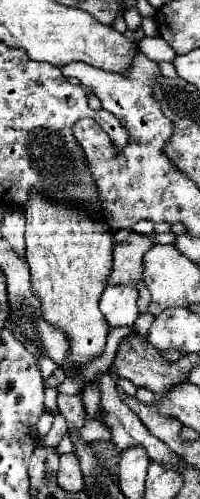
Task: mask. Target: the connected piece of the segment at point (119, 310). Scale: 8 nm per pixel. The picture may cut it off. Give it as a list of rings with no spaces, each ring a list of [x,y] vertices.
[[[108,285],[100,297],[100,311],[104,313],[110,327],[128,327],[138,317],[136,301],[136,287]]]

